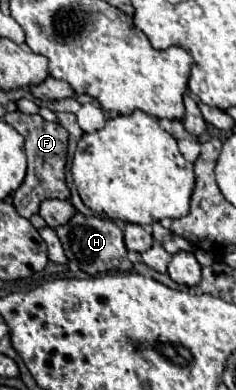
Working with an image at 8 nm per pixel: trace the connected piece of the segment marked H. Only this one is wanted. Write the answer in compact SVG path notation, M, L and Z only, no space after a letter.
M75 213L69 219L69 223L59 225L55 231L63 243L67 259L75 261L79 265L79 269L89 273L89 275L99 275L99 273L109 273L109 271L131 271L133 269L131 261L127 259L123 231L111 219L85 217L83 213Z

